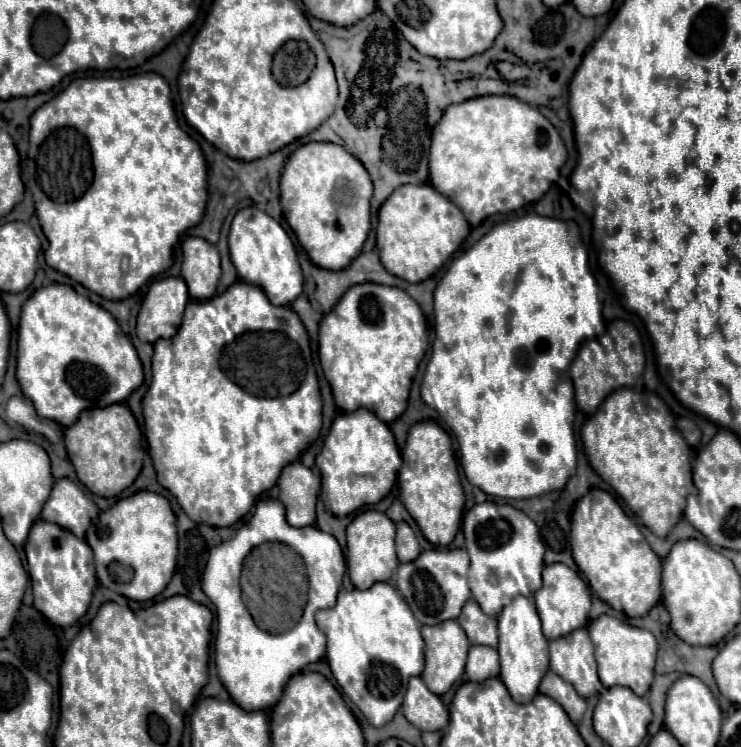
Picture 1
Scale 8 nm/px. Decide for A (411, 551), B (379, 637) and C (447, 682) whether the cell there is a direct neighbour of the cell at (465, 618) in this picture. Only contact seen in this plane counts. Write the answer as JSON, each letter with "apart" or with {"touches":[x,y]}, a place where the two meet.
{"A":"apart","B":"apart","C":{"touches":[464,631]}}

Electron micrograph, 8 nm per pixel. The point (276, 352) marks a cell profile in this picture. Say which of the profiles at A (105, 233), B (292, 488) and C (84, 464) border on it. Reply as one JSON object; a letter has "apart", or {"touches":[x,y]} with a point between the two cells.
{"A":"apart","B":{"touches":[284,466]},"C":{"touches":[144,442]}}

